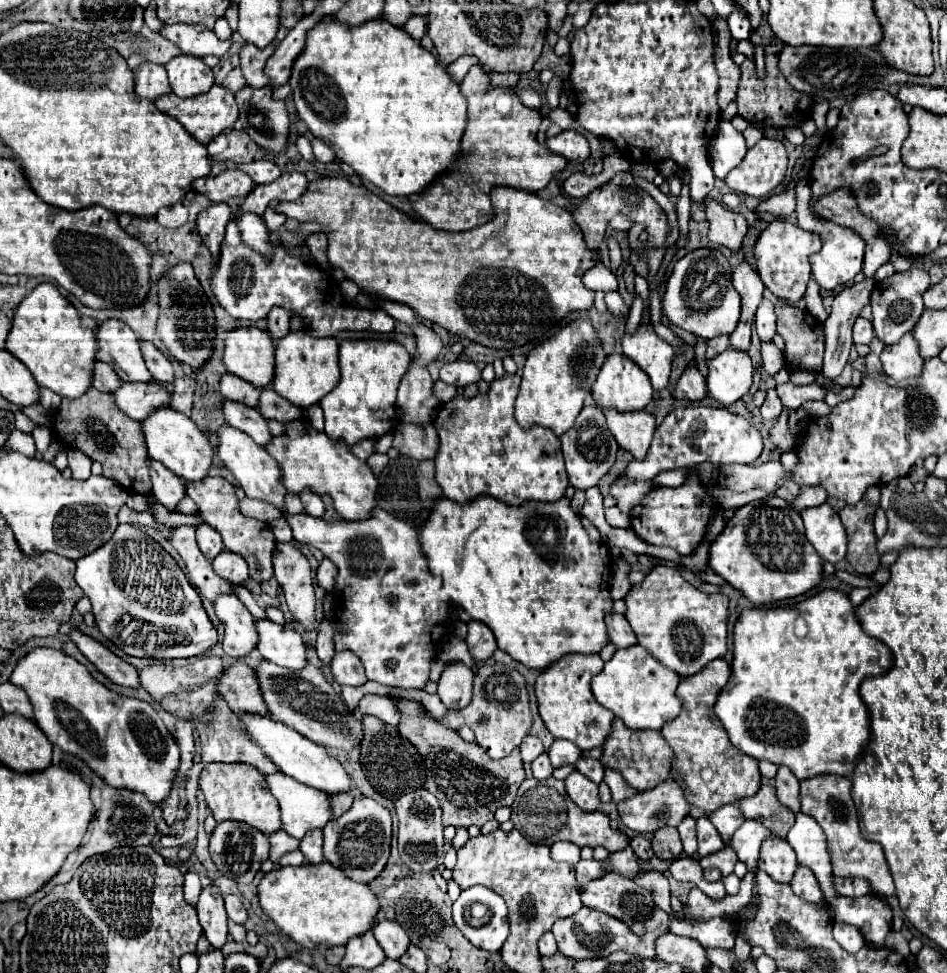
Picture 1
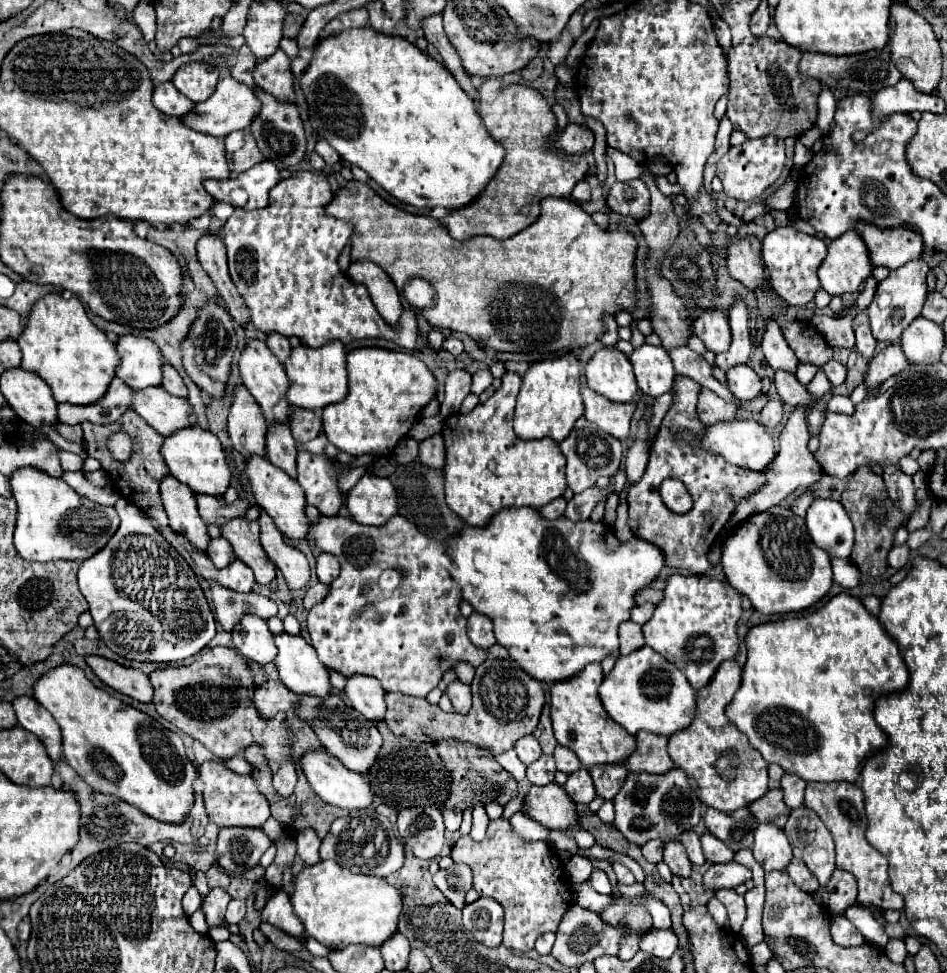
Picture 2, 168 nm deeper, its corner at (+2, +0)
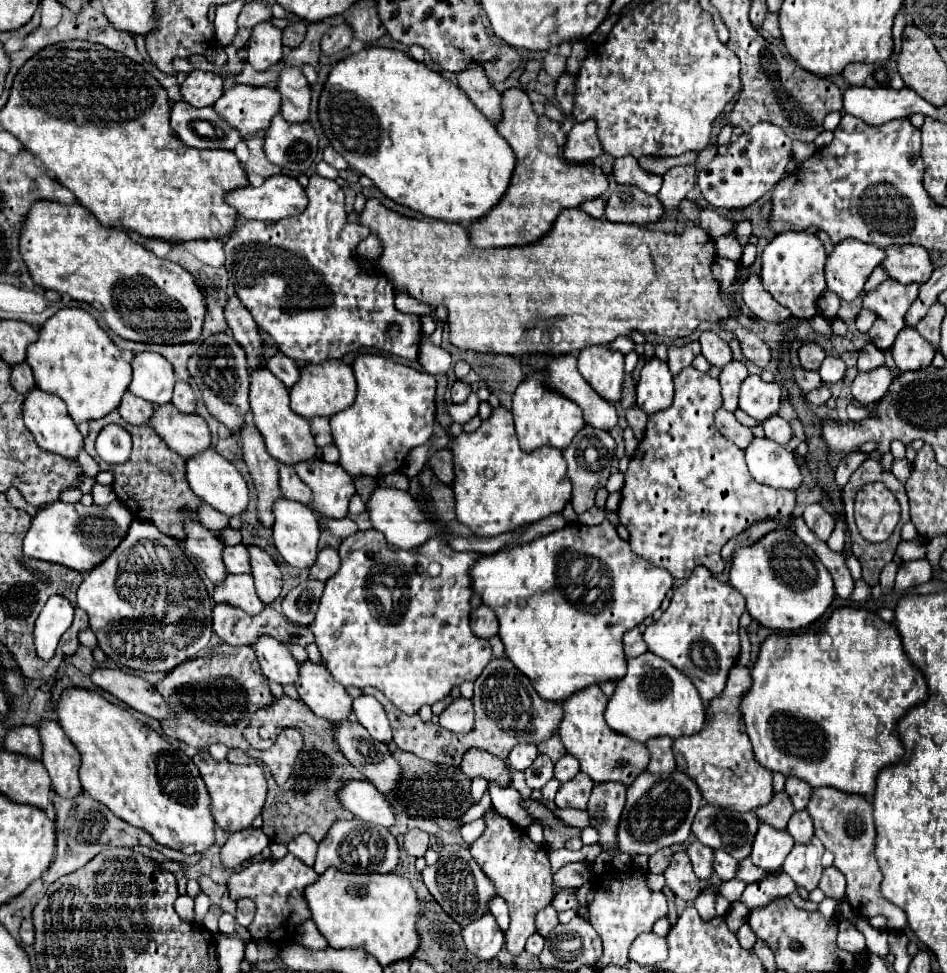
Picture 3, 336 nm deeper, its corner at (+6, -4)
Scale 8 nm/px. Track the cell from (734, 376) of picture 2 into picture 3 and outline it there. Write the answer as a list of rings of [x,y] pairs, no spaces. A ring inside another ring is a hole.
[[[748,375],[740,389],[740,409],[750,417],[764,421],[778,413],[782,387],[778,383],[764,383],[760,375]]]

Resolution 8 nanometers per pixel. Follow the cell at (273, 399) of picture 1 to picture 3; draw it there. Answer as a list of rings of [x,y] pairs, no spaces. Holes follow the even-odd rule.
[[[328,417],[312,419],[310,425],[312,425],[312,433],[314,433],[314,439],[316,439],[318,447],[324,447],[324,445],[332,443],[332,431],[330,431],[330,419]]]

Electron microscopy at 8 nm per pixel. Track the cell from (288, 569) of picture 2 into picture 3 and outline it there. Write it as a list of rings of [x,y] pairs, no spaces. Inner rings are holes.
[[[250,421],[246,423],[244,431],[238,433],[238,441],[242,443],[244,463],[248,465],[256,493],[258,493],[258,517],[266,527],[272,527],[274,503],[282,497],[280,485],[278,485],[278,463],[272,459],[264,447],[264,439],[260,431],[256,431],[256,425]]]

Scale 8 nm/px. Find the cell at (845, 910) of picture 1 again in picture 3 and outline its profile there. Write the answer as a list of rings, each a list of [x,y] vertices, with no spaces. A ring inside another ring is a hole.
[[[858,917],[856,927],[864,933],[864,937],[866,937],[866,949],[868,949],[870,953],[880,955],[880,957],[888,955],[888,931],[870,927],[864,917]]]

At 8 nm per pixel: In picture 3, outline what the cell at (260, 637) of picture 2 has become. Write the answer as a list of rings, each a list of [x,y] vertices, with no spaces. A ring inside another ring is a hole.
[[[260,639],[252,645],[262,673],[280,685],[294,685],[298,681],[298,661],[292,657],[290,649],[276,639]]]

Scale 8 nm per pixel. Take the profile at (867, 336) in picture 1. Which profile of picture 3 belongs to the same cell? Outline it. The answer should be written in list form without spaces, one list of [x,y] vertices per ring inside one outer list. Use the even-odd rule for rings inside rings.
[[[868,343],[868,345],[860,351],[856,369],[858,369],[860,373],[864,373],[864,371],[872,371],[872,369],[882,367],[882,365],[884,365],[884,353],[882,353],[874,343]]]

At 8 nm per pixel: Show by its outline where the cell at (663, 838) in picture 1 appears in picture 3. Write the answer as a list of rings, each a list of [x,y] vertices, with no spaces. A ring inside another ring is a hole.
[[[678,851],[672,857],[672,863],[666,869],[664,877],[666,877],[666,885],[674,891],[674,895],[684,901],[694,901],[702,891],[700,879],[696,879],[696,875],[692,871],[690,857],[686,851]]]

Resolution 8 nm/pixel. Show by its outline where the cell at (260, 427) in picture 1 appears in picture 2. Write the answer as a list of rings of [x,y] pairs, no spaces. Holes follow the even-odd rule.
[[[268,423],[266,457],[272,465],[296,479],[296,441],[288,431],[288,423]]]

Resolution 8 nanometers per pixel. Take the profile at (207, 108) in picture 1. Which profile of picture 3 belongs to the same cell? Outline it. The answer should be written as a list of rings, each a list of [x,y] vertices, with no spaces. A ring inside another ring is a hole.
[[[234,85],[214,103],[214,109],[244,135],[254,135],[270,127],[272,117],[280,113],[280,103],[282,97],[276,87]]]

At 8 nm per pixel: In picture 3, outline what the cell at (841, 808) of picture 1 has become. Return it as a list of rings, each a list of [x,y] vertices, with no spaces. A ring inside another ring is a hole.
[[[820,787],[820,789],[814,789],[812,793],[812,799],[808,803],[808,813],[814,821],[816,837],[824,843],[828,851],[834,853],[834,867],[838,867],[848,881],[846,895],[854,913],[858,913],[860,917],[884,915],[888,919],[888,925],[886,925],[888,931],[902,931],[908,925],[904,911],[894,903],[890,903],[888,899],[884,899],[880,891],[882,875],[874,857],[876,825],[874,825],[870,799],[862,795],[848,795],[830,787]]]

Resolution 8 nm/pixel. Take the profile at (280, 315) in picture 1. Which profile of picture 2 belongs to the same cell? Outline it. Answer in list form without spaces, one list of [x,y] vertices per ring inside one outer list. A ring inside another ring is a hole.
[[[268,333],[268,339],[266,339],[266,345],[270,347],[270,351],[284,363],[286,357],[290,355],[290,343],[284,335],[280,333]]]

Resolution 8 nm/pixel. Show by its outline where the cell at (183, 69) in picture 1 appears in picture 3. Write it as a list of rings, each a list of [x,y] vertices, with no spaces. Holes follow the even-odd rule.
[[[192,71],[186,81],[182,83],[182,97],[192,107],[206,107],[214,105],[224,93],[224,81],[216,73],[206,71]]]

